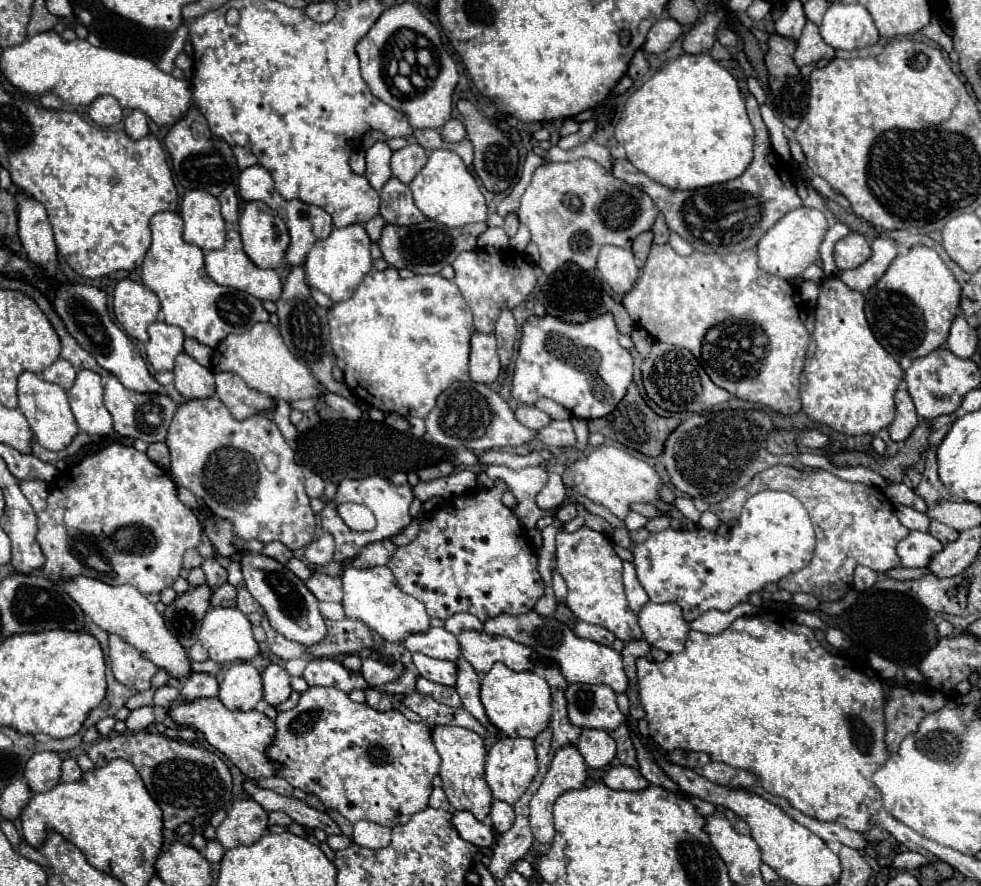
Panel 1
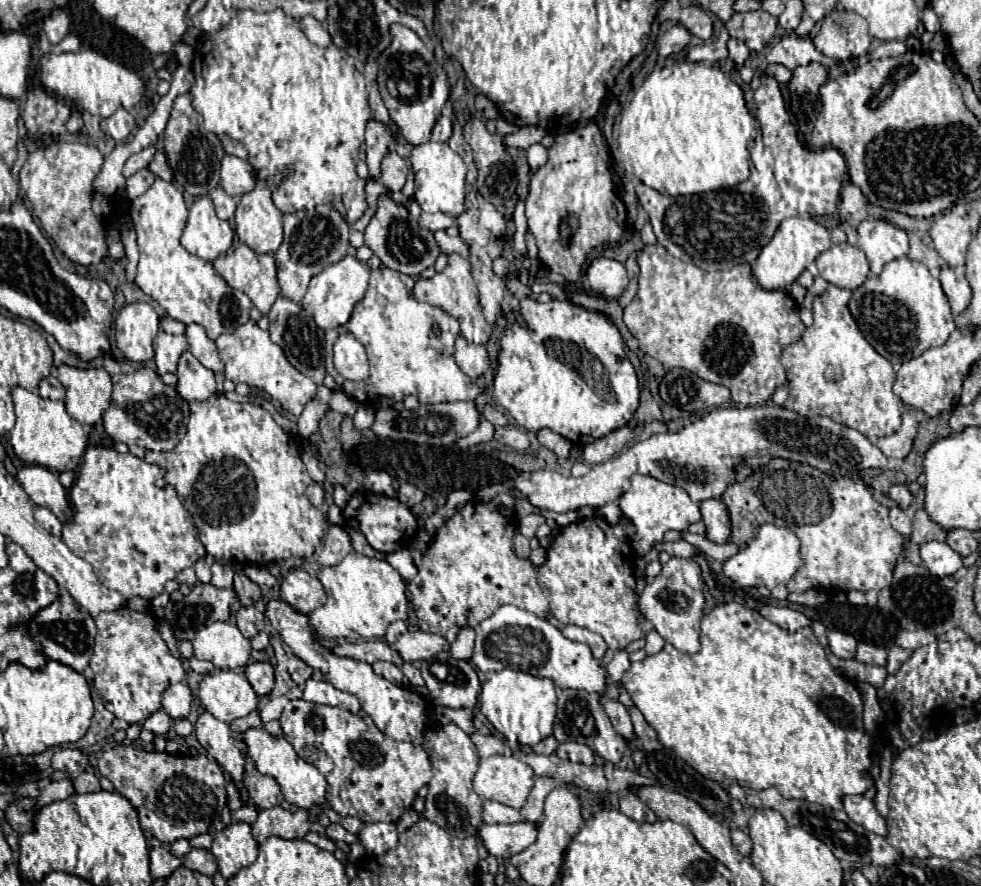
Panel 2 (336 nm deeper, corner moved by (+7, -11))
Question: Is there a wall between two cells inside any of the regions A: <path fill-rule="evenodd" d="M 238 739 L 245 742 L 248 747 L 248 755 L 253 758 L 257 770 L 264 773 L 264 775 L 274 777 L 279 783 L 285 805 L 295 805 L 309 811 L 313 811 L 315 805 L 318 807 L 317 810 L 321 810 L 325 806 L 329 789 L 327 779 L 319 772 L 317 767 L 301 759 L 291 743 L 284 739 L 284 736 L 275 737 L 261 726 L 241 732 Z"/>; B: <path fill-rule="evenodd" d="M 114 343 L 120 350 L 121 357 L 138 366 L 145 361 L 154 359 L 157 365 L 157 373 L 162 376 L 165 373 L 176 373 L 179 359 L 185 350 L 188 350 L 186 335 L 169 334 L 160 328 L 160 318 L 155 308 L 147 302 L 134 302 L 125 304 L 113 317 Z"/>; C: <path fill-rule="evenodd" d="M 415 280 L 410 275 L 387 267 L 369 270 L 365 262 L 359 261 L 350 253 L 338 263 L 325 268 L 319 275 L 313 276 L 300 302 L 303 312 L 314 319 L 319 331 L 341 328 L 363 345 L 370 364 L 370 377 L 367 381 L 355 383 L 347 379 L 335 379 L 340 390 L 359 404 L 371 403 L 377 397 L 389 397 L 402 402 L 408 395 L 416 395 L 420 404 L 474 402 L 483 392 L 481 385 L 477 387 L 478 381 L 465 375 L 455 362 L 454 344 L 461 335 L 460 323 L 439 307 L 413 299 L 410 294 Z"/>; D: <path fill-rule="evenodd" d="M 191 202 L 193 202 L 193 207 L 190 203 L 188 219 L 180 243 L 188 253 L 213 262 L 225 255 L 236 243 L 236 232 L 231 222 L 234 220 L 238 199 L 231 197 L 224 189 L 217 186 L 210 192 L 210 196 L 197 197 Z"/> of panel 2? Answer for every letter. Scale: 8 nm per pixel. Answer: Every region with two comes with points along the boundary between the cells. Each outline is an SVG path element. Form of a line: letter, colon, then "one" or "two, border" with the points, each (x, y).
A: one
B: two, border (160, 328), (152, 339), (154, 358)
C: two, border (370, 270), (364, 295), (354, 305), (348, 320), (339, 327)
D: two, border (210, 196), (215, 213), (220, 218), (231, 221)

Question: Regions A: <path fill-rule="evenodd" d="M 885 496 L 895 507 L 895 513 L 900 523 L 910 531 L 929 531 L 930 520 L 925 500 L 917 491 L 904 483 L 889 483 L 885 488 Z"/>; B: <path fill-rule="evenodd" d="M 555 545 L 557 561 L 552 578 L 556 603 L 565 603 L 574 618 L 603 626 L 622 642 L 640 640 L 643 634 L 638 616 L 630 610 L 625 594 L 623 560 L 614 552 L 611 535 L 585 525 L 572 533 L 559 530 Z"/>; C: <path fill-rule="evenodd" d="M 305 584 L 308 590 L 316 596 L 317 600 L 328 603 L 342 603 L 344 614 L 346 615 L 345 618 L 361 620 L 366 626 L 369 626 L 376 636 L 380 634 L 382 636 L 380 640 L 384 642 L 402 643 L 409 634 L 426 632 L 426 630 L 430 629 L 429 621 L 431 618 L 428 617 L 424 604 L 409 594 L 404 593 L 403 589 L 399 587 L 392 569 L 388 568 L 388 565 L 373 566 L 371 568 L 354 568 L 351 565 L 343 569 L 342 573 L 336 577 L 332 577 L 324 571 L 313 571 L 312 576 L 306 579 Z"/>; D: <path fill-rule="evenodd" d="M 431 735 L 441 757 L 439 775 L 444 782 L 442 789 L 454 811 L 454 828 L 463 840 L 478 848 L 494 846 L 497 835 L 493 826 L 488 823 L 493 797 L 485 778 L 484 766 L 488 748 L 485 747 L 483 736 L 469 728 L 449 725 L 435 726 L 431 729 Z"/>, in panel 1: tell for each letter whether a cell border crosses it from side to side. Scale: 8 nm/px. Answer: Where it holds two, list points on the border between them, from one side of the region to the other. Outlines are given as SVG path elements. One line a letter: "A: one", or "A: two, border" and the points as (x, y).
A: two, border (894, 506), (896, 504), (909, 505), (924, 513)
B: two, border (555, 571), (562, 578), (566, 587), (565, 602)
C: two, border (339, 575), (342, 588), (341, 602)
D: two, border (454, 812), (456, 810), (467, 810), (480, 821), (487, 822)

